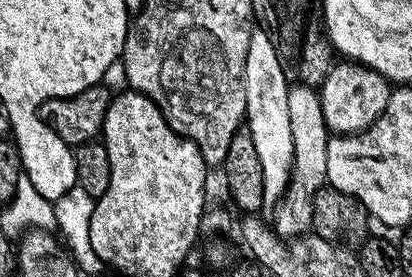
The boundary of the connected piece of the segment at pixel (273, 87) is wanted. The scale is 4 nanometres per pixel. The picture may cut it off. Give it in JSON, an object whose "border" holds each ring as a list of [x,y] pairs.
{"border":[[[254,29],[247,45],[245,62],[245,118],[251,141],[255,141],[255,149],[259,153],[259,162],[263,165],[263,201],[269,209],[276,208],[284,197],[293,168],[291,117],[287,113],[290,86],[285,66],[279,61],[279,53],[275,53],[275,45],[271,45],[271,37],[264,29]]]}

